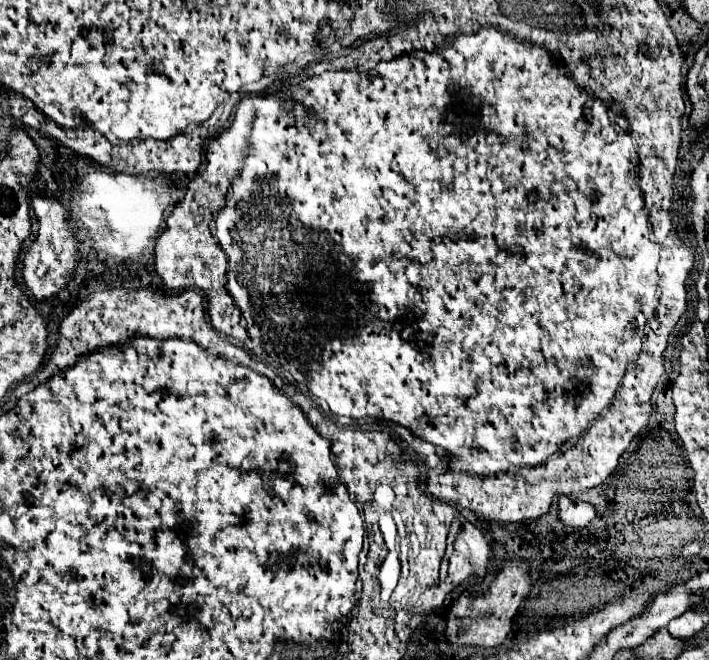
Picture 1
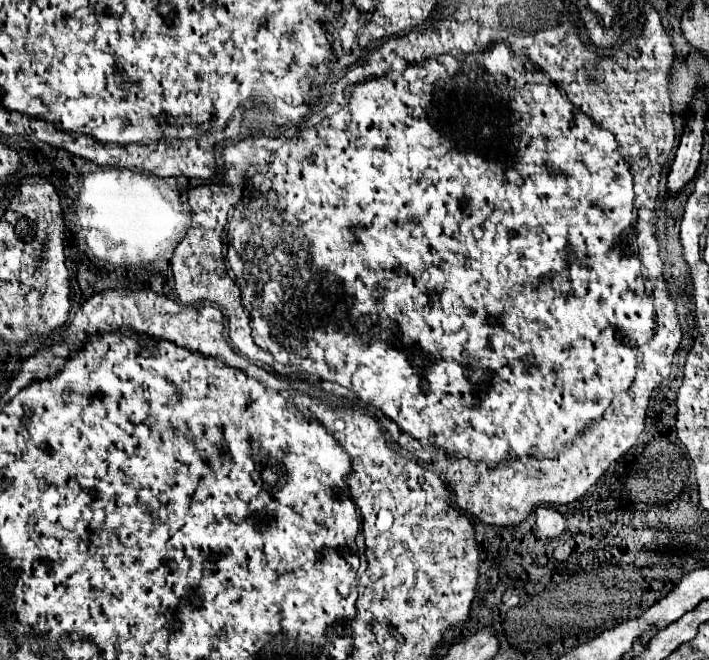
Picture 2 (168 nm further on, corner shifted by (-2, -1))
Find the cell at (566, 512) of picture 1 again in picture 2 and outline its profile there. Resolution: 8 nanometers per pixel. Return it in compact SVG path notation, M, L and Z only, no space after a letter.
M549 507L535 509L535 535L537 537L557 537L565 529L565 517Z

